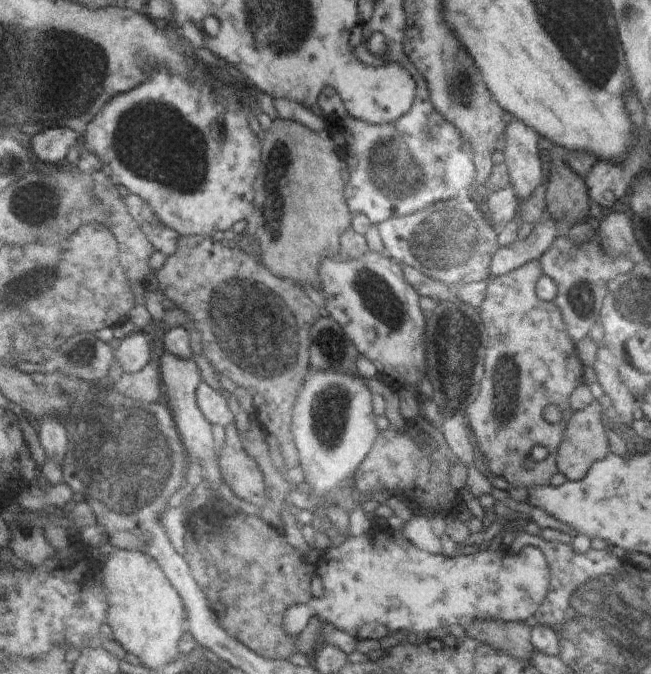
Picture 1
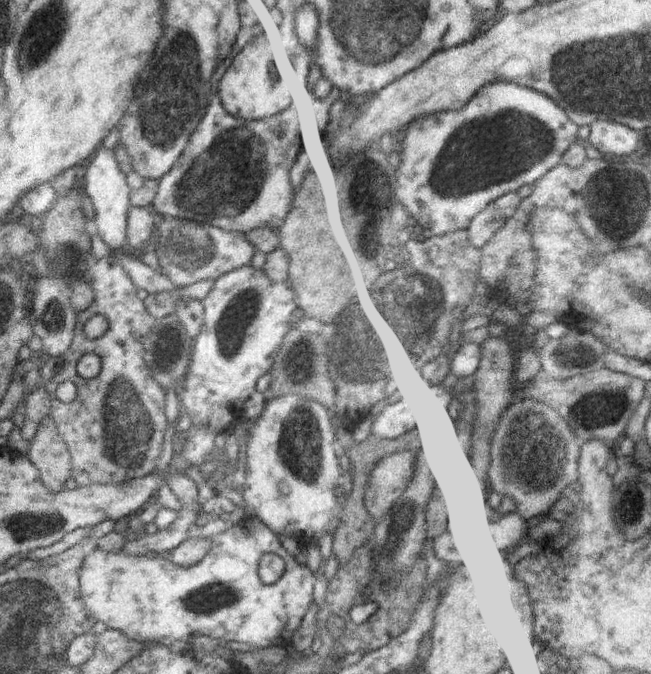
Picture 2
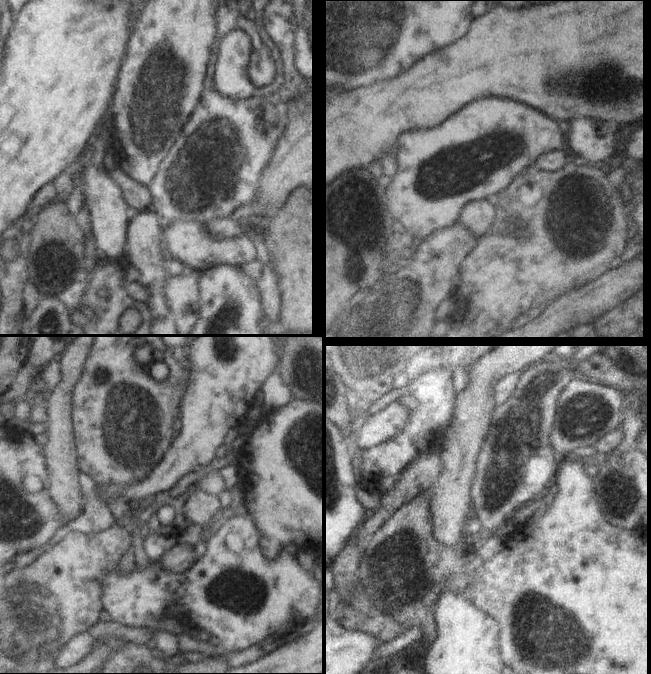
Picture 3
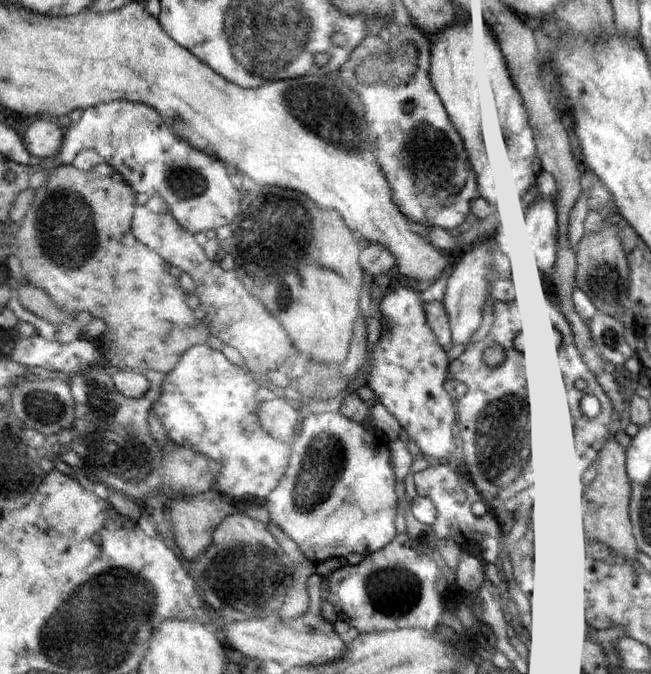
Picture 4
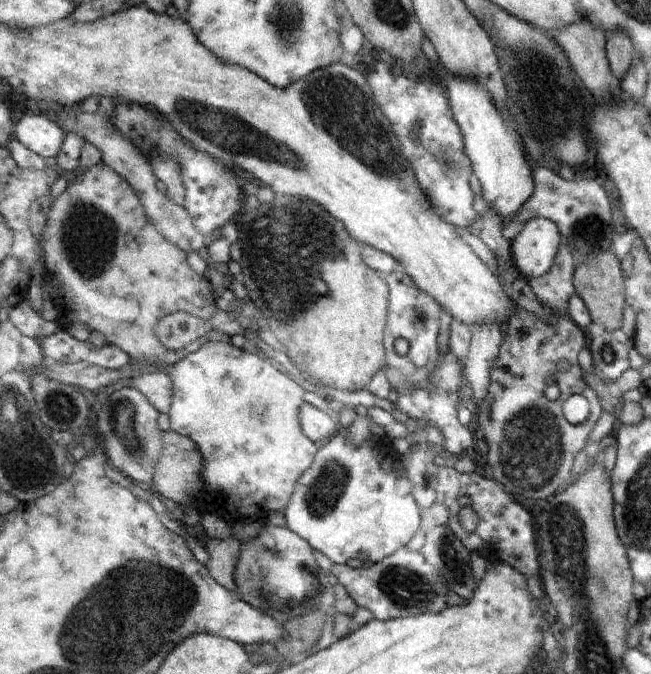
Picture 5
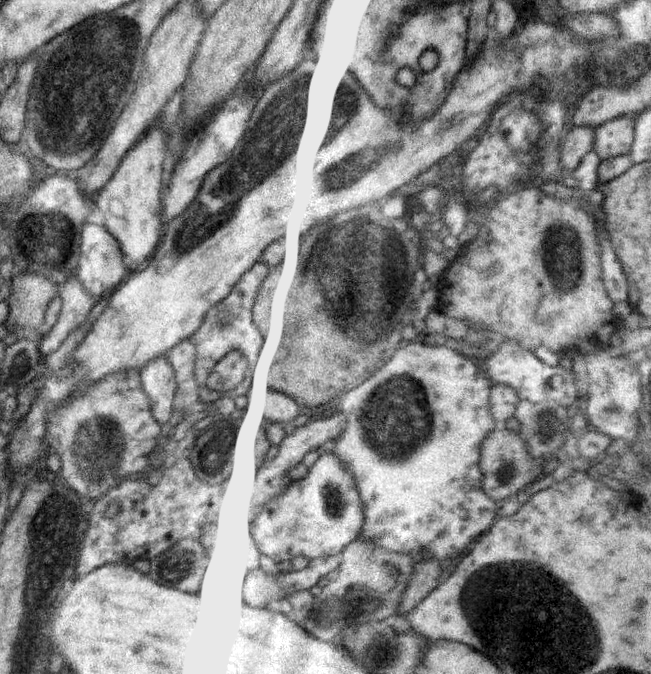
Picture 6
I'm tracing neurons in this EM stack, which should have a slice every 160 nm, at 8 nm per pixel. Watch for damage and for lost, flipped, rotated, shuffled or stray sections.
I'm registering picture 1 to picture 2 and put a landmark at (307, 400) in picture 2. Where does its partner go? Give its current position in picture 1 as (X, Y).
(328, 394)

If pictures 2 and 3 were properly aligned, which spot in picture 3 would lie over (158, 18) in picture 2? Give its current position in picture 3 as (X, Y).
(153, 11)

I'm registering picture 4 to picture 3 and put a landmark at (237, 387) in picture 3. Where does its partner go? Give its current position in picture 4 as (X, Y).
(392, 391)

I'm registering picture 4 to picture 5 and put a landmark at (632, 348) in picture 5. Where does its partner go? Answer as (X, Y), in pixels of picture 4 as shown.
(645, 347)

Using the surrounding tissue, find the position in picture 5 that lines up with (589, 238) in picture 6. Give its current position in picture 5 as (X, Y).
(65, 237)

